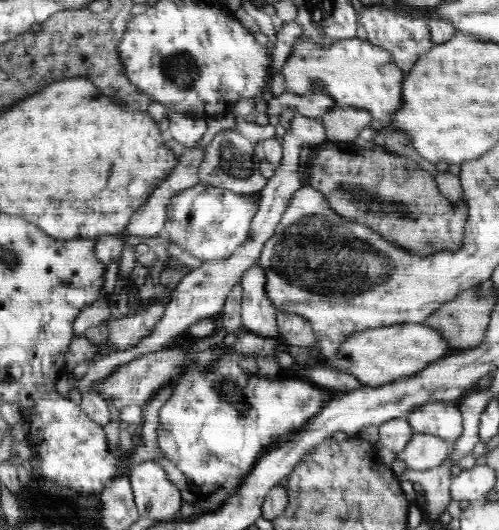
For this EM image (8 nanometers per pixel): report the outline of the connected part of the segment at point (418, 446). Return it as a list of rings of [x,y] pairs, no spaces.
[[[414,433],[397,458],[404,461],[408,469],[425,471],[439,467],[449,455],[451,443],[439,436]]]

